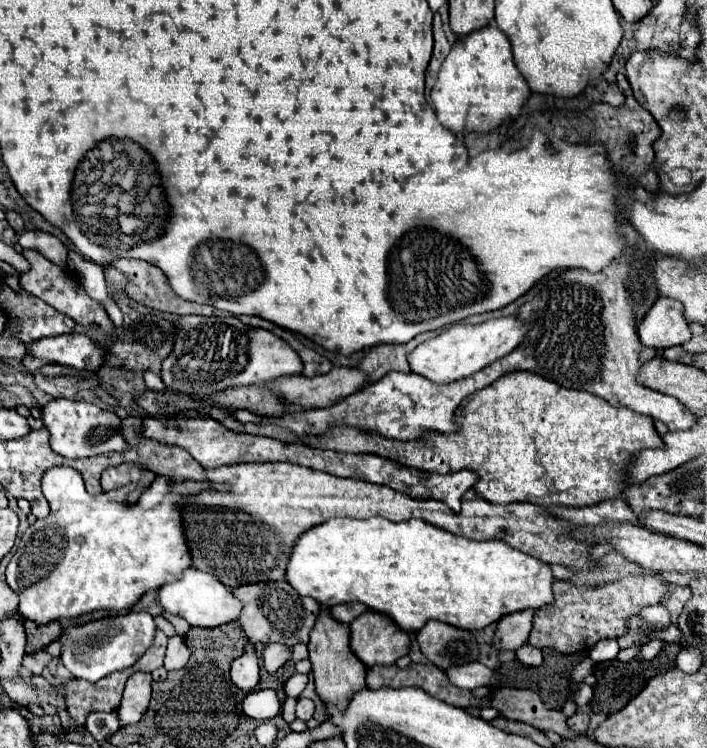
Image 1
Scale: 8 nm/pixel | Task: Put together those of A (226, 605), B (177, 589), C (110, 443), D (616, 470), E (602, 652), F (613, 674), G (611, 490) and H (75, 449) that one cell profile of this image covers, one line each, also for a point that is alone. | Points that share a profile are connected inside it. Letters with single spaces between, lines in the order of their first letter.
A B
C H
D G
E
F

